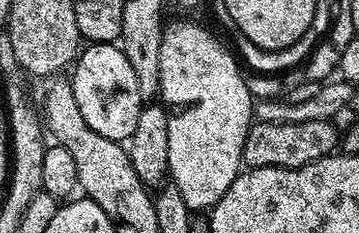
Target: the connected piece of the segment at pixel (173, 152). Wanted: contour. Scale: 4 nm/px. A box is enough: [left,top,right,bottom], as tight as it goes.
[159,21,255,211]

